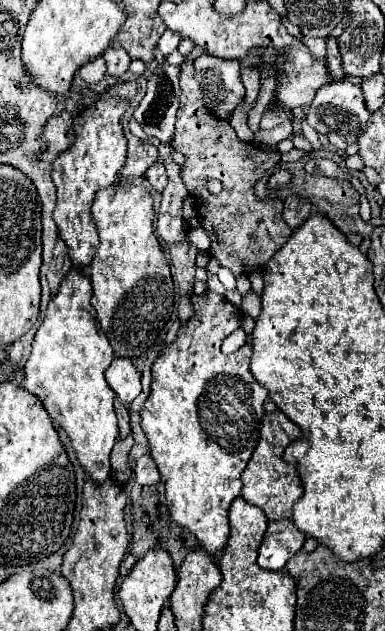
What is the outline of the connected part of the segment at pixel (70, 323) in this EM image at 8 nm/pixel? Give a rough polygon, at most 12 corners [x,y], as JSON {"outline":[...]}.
{"outline":[[88,274],[50,300],[24,388],[104,484],[118,438]]}

